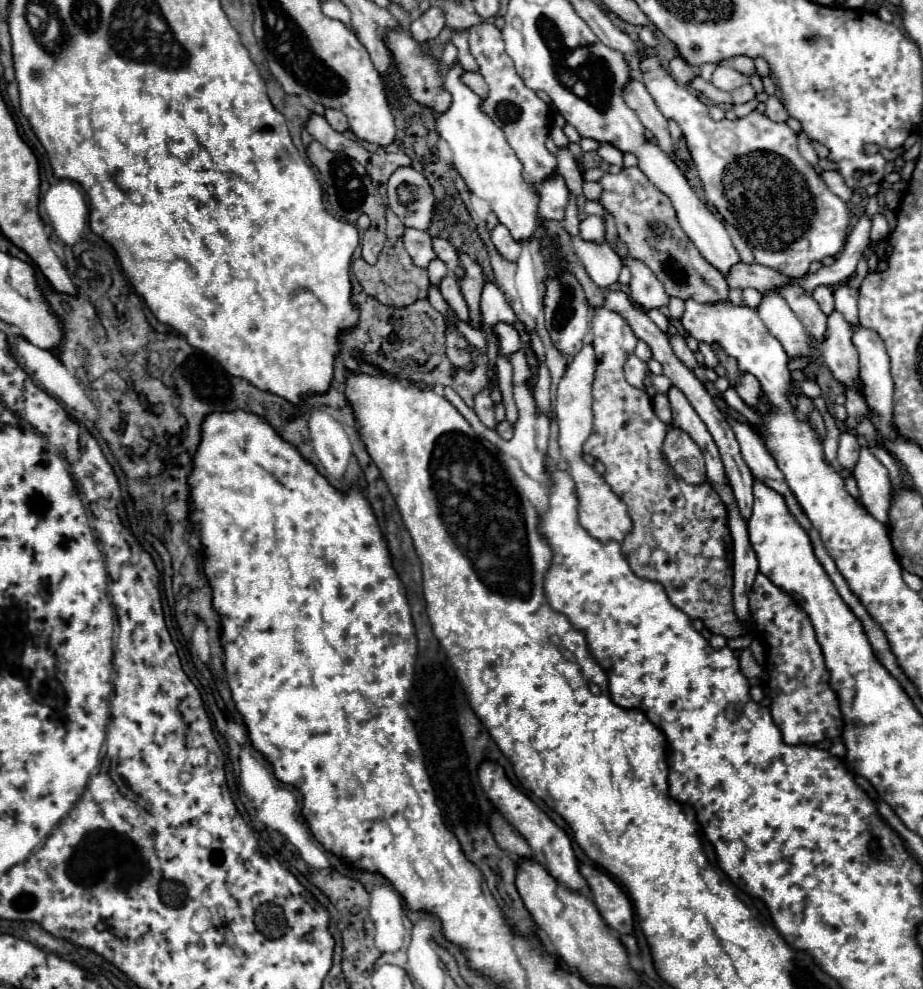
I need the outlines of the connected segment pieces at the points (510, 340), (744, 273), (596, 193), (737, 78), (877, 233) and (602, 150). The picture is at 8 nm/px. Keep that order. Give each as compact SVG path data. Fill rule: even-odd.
M500 323L496 325L496 337L498 337L498 349L504 357L510 357L510 353L514 353L516 349L524 347L522 341L518 339L518 333L512 325L506 325L506 323Z
M738 263L730 269L726 281L730 287L738 287L738 289L754 287L760 293L772 293L772 291L776 291L776 287L786 283L786 277L782 277L774 269L768 269L768 267L762 267L756 263L752 263L752 265Z
M584 181L584 183L582 183L582 191L584 191L584 197L586 197L588 201L598 201L598 199L600 199L600 193L602 193L598 181L596 181L596 183Z
M718 65L712 75L712 85L718 89L724 89L724 91L734 91L744 83L750 83L750 77L742 75L740 71L736 71L732 67L726 67L726 65Z
M876 215L876 217L872 219L870 239L872 239L872 241L876 241L876 239L880 239L880 237L888 237L888 233L890 233L890 227L888 227L886 219L884 219L882 215Z
M600 143L600 147L596 149L596 153L602 157L602 161L606 161L610 165L622 165L622 151L616 149L610 143Z

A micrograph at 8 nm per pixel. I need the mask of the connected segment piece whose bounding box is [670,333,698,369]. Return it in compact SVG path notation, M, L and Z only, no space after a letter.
M676 333L674 337L670 337L670 345L672 345L676 357L678 357L688 369L696 369L696 367L698 367L696 359L694 359L694 353L688 349L688 345L686 345L686 341L684 341L684 337L682 337L680 333Z

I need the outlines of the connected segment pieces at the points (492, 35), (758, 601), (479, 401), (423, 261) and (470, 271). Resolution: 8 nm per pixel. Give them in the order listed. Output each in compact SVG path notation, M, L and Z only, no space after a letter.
M482 21L478 25L472 25L466 33L470 41L470 51L490 89L480 109L504 131L510 147L516 151L518 159L524 165L526 181L540 183L546 175L550 175L556 169L556 157L544 147L546 135L550 131L550 107L522 83L512 65L512 59L504 51L502 31L494 23Z
M762 573L756 575L750 591L750 611L754 625L768 647L768 663L778 663L768 667L768 687L772 719L782 729L782 739L788 745L816 745L824 739L840 739L844 717L840 717L840 703L830 685L830 673L824 665L810 617L800 609L794 597L772 585Z
M484 389L482 393L478 393L474 397L474 411L478 415L478 419L488 427L488 429L496 429L496 419L494 419L494 401L490 397L490 393Z
M408 227L404 231L404 247L418 267L428 267L428 263L436 259L436 253L432 249L432 235L428 231Z
M460 253L460 261L464 267L464 279L462 279L462 293L464 299L470 307L470 325L472 327L482 327L480 325L480 291L484 287L484 275L482 269L476 261L472 261L466 253Z

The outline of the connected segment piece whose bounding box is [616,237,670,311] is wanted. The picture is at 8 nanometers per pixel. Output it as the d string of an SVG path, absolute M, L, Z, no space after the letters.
M620 237L616 239L616 251L618 251L622 263L632 273L632 279L630 279L630 285L628 285L630 287L630 301L634 305L642 307L644 311L668 305L670 297L666 295L662 283L656 279L656 275L642 261L628 257L628 245L624 245L624 241L620 241Z

